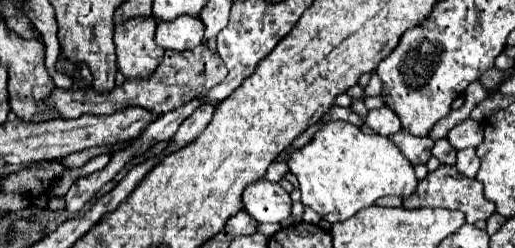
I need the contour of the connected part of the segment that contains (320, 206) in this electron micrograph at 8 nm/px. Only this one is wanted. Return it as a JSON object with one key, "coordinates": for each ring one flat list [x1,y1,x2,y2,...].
{"coordinates":[[328,121,320,131,314,133,308,145,290,157,288,165,290,173,298,177,302,203,312,207,330,223,346,221,360,209,374,205,386,195,406,199,416,191,418,185,412,163,390,139,366,135,356,125,344,121]]}

